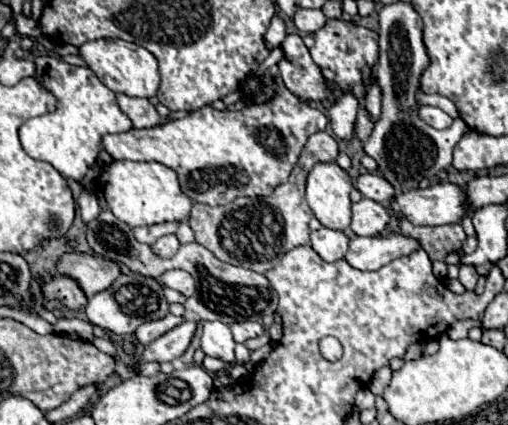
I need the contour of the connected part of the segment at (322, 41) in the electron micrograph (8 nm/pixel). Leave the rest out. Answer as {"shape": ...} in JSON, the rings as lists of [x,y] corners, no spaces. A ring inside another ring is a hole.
{"shape":[[[331,19],[327,21],[327,25],[323,29],[319,29],[317,33],[313,33],[313,39],[315,39],[315,45],[311,49],[311,57],[313,61],[321,67],[321,69],[331,69],[335,71],[335,81],[337,85],[345,91],[345,89],[351,89],[359,101],[361,101],[361,107],[359,107],[359,113],[357,113],[357,125],[355,125],[355,131],[357,131],[357,137],[361,141],[367,141],[367,137],[371,135],[371,129],[373,129],[373,121],[369,119],[367,111],[363,109],[363,95],[367,91],[367,85],[371,83],[373,75],[371,75],[371,69],[373,65],[377,63],[377,51],[379,51],[379,45],[377,45],[377,31],[371,31],[371,29],[365,29],[365,27],[355,27],[353,23],[347,23],[347,21],[341,21],[341,19]]]}

